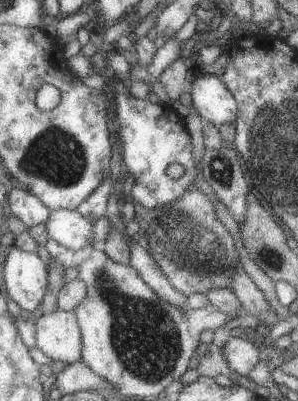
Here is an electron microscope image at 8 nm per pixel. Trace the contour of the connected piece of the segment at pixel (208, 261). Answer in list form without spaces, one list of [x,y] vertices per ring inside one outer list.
[[[194,183],[190,190],[194,192],[190,198],[182,198],[178,204],[174,202],[170,206],[148,209],[134,203],[135,220],[140,222],[141,227],[137,242],[150,252],[171,283],[186,296],[194,292],[207,294],[214,288],[228,288],[236,270],[242,266],[234,236],[216,216],[213,202],[200,190],[198,184]]]

